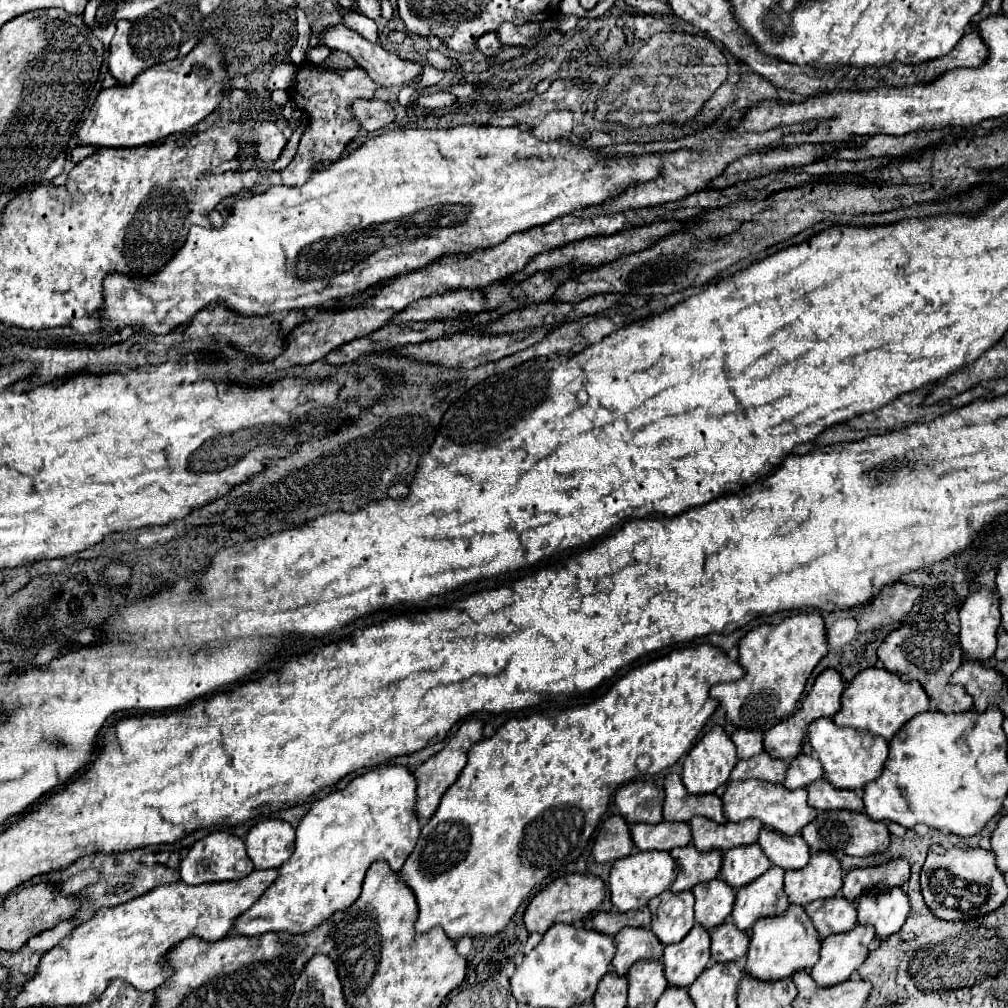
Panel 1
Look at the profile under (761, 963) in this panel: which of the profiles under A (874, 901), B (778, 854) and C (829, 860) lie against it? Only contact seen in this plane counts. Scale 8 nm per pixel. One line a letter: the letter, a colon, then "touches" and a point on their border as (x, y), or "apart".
A: apart
B: apart
C: touches (797, 904)

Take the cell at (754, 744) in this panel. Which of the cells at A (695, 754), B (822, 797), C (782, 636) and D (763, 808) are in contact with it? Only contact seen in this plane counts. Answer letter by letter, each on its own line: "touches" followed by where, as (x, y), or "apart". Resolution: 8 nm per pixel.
A: touches (735, 746)
B: apart
C: touches (750, 729)
D: apart

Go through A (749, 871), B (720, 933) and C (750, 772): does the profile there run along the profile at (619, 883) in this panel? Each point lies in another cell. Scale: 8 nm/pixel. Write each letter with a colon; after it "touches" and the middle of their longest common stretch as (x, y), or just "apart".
A: apart
B: apart
C: apart

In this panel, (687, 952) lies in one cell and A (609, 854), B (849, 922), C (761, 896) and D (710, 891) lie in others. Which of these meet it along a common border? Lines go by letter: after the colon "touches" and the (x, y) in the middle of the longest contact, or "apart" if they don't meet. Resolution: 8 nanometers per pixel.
A: apart
B: apart
C: apart
D: touches (702, 927)

